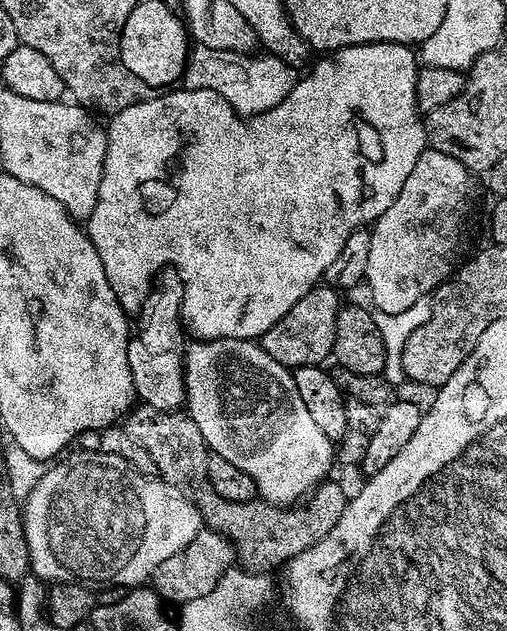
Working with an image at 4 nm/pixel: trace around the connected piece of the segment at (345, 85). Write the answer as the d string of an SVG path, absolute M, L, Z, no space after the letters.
M373 41L370 45L348 45L344 49L333 49L327 55L321 57L324 58L322 58L316 66L313 64L311 68L297 80L296 85L290 91L290 95L286 95L286 99L282 103L278 103L276 109L270 110L269 113L260 113L258 116L251 119L242 117L240 114L236 113L234 107L230 107L230 103L226 103L226 99L222 99L222 95L218 95L218 91L190 89L187 87L180 87L177 93L166 91L161 97L152 97L148 101L134 103L122 111L111 114L109 121L112 122L106 125L108 142L106 143L106 159L104 160L104 170L102 171L102 183L98 187L98 199L96 200L94 211L86 219L86 232L98 251L98 259L102 259L102 267L106 267L106 279L110 283L110 287L114 291L118 303L124 308L125 313L129 315L139 314L141 310L143 310L154 288L156 274L162 269L175 267L180 273L180 278L184 281L184 302L180 308L180 315L184 322L185 330L187 330L193 338L202 341L213 341L219 337L258 339L263 333L270 331L270 327L274 327L274 323L281 321L286 315L286 311L290 311L290 307L294 307L294 303L298 303L298 299L302 299L302 295L309 293L309 291L318 284L324 276L326 267L330 267L330 263L334 263L334 259L338 259L338 255L342 255L342 247L346 247L346 239L350 239L350 235L355 229L371 226L372 223L394 203L399 192L402 191L406 177L410 175L410 171L414 170L415 163L418 162L419 157L426 150L426 134L424 132L422 114L416 107L417 54L413 52L409 46L399 45L393 41Z

